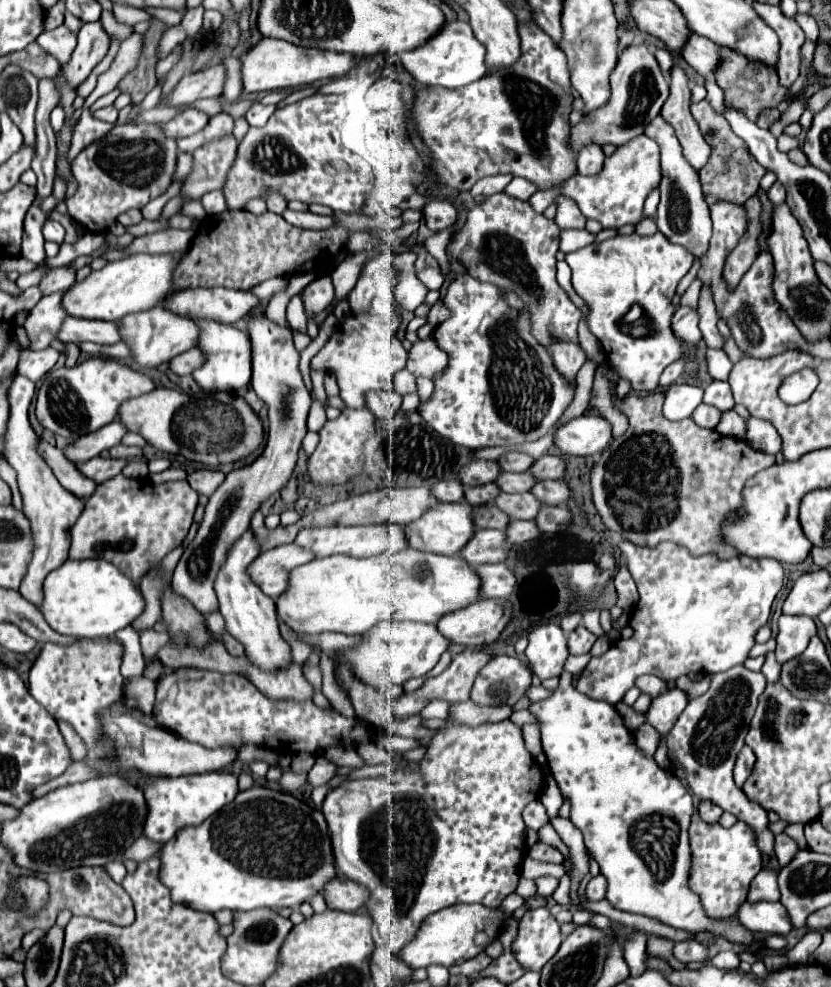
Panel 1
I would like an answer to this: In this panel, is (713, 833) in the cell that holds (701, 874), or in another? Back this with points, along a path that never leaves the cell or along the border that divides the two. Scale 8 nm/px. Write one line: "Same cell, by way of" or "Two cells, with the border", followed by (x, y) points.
Same cell, by way of (711, 870)

